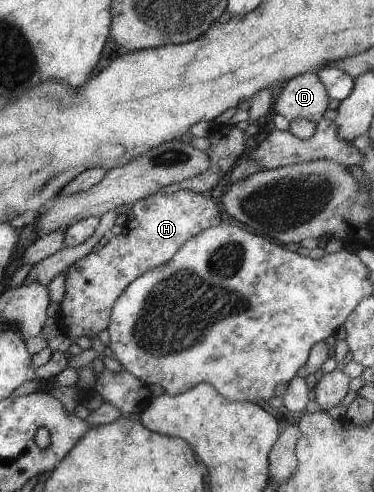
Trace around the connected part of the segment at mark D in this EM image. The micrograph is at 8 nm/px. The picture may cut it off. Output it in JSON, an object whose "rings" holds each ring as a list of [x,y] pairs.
{"rings":[[[303,73],[302,75],[292,77],[286,84],[281,84],[281,89],[273,98],[272,109],[274,109],[274,113],[282,115],[289,122],[300,118],[316,123],[322,118],[324,111],[328,109],[329,99],[331,97],[317,74]]]}

